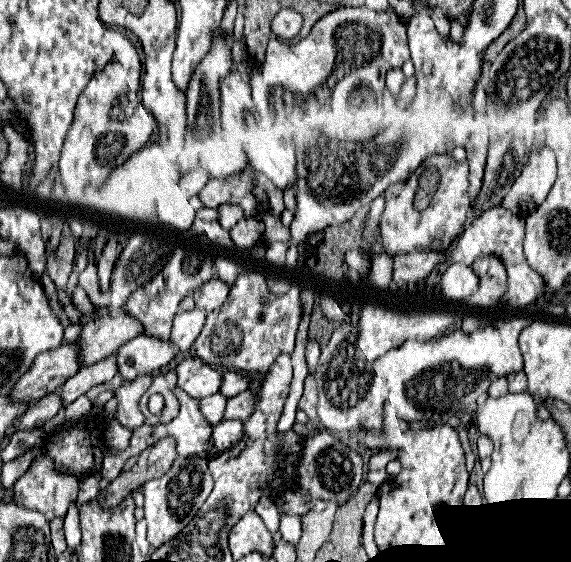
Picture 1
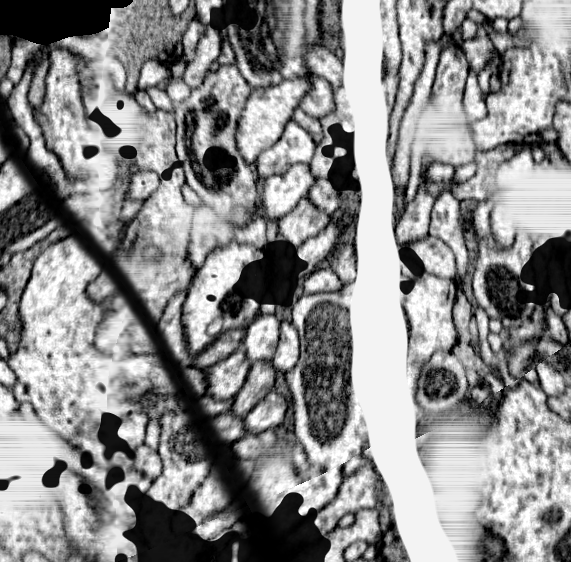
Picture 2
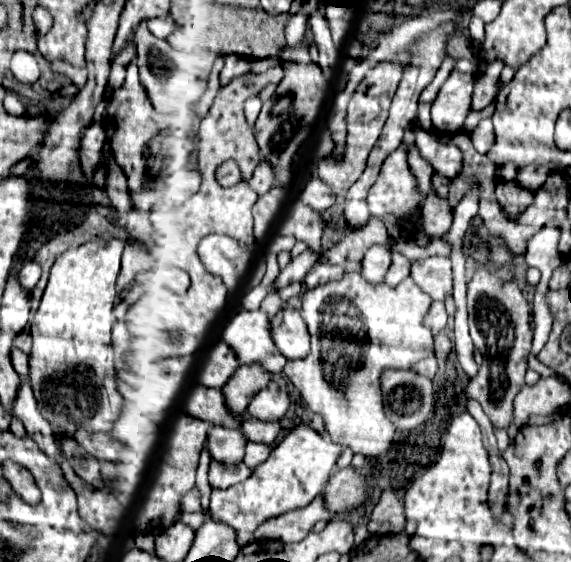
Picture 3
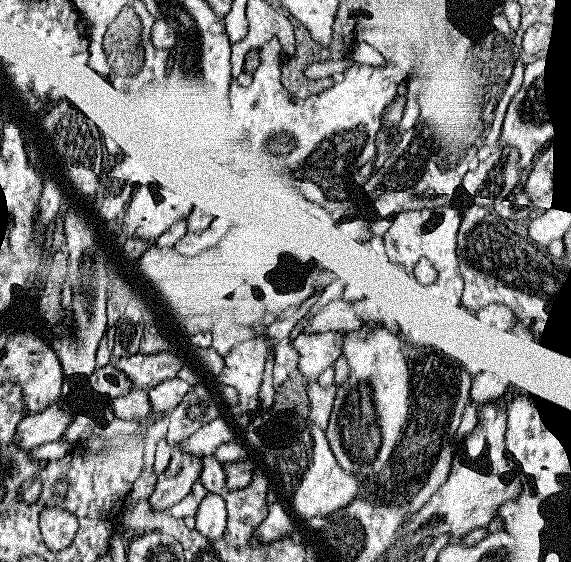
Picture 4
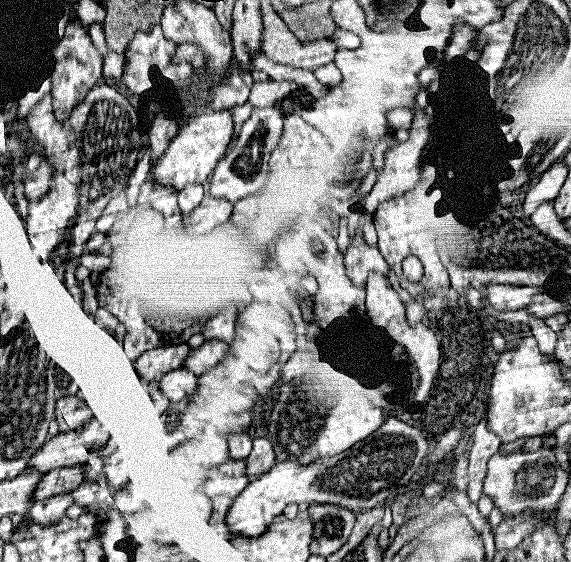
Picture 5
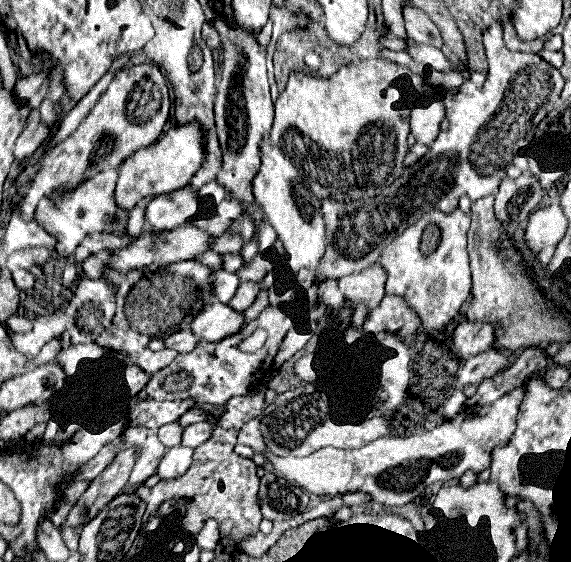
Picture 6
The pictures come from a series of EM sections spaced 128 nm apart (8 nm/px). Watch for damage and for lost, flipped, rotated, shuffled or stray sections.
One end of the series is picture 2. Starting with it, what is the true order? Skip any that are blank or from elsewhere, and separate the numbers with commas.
2, 3, 5, 4, 6, 1

